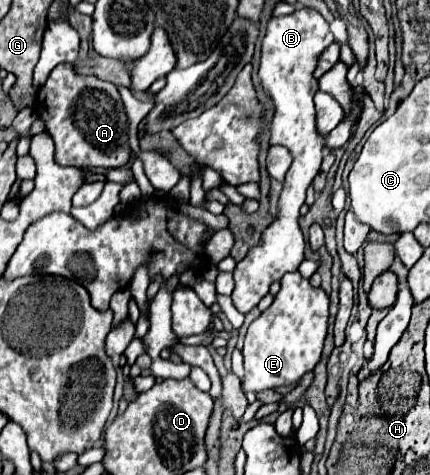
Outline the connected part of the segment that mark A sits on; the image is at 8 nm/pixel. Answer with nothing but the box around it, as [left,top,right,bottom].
[37,63,131,167]

